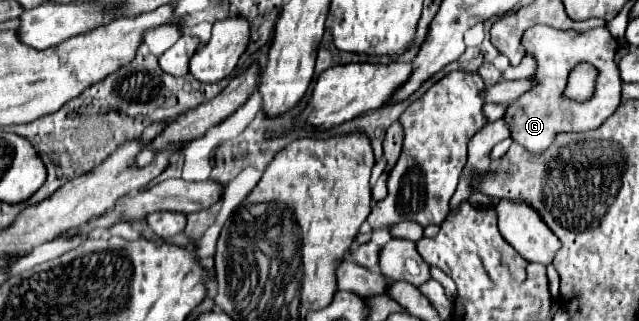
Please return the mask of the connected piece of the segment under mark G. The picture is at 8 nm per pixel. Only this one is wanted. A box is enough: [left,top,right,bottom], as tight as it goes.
[503,26,621,152]

